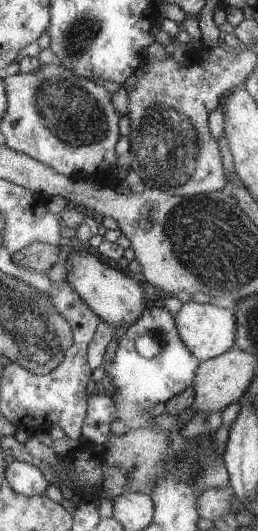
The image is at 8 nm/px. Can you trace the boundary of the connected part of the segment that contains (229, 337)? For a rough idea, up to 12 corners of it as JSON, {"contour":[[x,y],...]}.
{"contour":[[213,303],[176,314],[186,346],[207,361],[236,344],[237,318]]}

